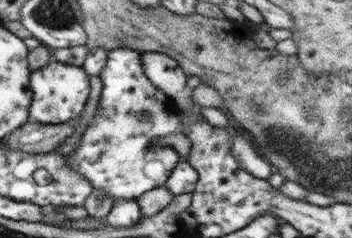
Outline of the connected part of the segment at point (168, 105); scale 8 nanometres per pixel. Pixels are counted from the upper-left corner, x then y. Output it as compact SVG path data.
M113 49L112 51L107 52L107 64L104 65L102 72L99 74L99 77L103 82L103 89L98 102L98 107L94 117L87 126L87 129L84 130L83 136L80 140L78 148L66 156L68 159L68 165L74 167L80 175L84 175L90 183L92 183L92 190L94 189L104 189L109 196L115 198L115 202L118 200L138 200L140 196L144 195L144 192L148 190L160 187L165 184L167 178L170 176L172 169L182 160L178 154L178 151L174 147L168 146L154 146L152 144L152 139L158 137L165 137L170 134L179 134L184 133L184 125L182 125L181 111L177 108L177 105L171 100L171 98L164 94L159 88L156 88L149 80L146 74L144 74L144 68L141 64L141 53L136 50L131 49Z

